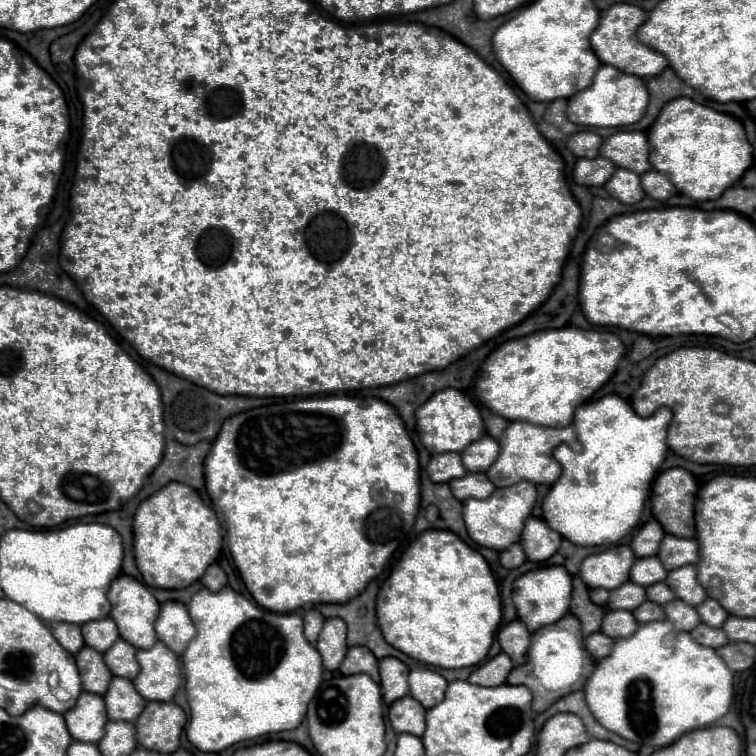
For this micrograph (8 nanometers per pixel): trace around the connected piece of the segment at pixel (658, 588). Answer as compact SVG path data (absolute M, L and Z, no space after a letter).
M656 583L656 585L650 585L650 587L646 587L646 595L648 595L648 599L650 601L654 601L654 603L660 603L660 605L664 605L664 603L668 603L668 601L672 601L674 599L674 593L670 591L670 587L666 585L666 583Z

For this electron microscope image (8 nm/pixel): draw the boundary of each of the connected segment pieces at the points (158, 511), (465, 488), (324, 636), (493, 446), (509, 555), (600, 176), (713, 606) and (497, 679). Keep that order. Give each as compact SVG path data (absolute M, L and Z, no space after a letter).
M176 481L168 483L138 505L132 531L136 565L150 587L186 589L204 575L206 567L216 561L222 547L216 513L204 505L192 487Z
M466 473L464 477L450 481L450 489L458 501L466 501L470 497L476 497L476 499L490 497L490 493L494 491L494 485L486 477L486 473Z
M338 617L326 619L324 629L320 631L318 643L316 643L318 653L322 655L324 667L330 671L336 671L340 663L346 657L348 645L346 645L346 623Z
M484 435L480 441L474 441L472 445L468 445L468 449L464 449L462 453L462 461L464 467L468 471L486 471L492 461L496 461L500 451L500 445L496 439L492 439L490 435Z
M520 543L510 545L508 549L500 551L500 563L502 563L506 569L520 567L524 561L526 561L526 555L524 555L524 551L522 551L522 545L520 545Z
M596 157L596 159L578 159L576 167L574 167L574 181L578 185L586 185L586 187L594 187L594 185L604 185L608 181L608 177L612 177L614 173L614 165L612 161L604 159L604 157Z
M708 597L704 603L700 603L696 607L696 611L698 611L702 623L712 625L712 627L722 627L724 621L726 621L726 617L728 617L728 613L724 611L724 607L716 599L712 599L712 597Z
M498 653L496 657L488 659L486 663L482 663L480 667L476 667L468 681L472 685L484 685L484 687L496 687L502 685L508 677L508 673L512 671L512 659L506 653Z

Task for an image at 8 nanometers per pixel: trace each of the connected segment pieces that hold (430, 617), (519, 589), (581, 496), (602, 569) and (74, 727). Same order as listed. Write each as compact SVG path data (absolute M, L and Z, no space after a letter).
M428 529L406 547L398 565L383 582L376 599L376 615L382 635L392 647L426 665L458 669L478 665L487 659L494 633L502 621L502 602L491 568L476 549L468 547L452 531Z
M550 565L550 567L540 567L532 569L524 575L520 575L514 581L514 605L518 611L518 619L524 621L528 631L536 631L540 627L552 625L560 621L568 609L570 609L570 595L572 595L572 577L566 571L564 565Z
M604 395L598 401L588 401L580 405L574 413L574 431L580 443L580 451L574 451L570 445L562 443L552 451L552 457L562 465L560 479L550 487L544 503L542 515L544 521L556 529L564 539L582 547L602 547L624 539L640 524L642 509L650 496L652 481L655 481L660 465L666 459L666 429L672 419L668 407L660 407L650 417L640 417L634 413L628 401L618 395Z
M616 545L602 553L588 555L580 565L582 581L596 589L616 589L624 581L628 581L630 567L634 563L634 553L628 545Z
M82 691L76 705L68 713L64 713L64 719L70 735L76 741L100 741L100 737L104 735L104 725L108 721L102 695Z

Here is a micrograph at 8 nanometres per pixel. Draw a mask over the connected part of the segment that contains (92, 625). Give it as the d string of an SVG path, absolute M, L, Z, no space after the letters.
M106 617L106 619L98 619L98 621L88 621L82 625L82 637L86 641L88 647L104 653L108 647L112 647L118 641L118 629L116 623Z

